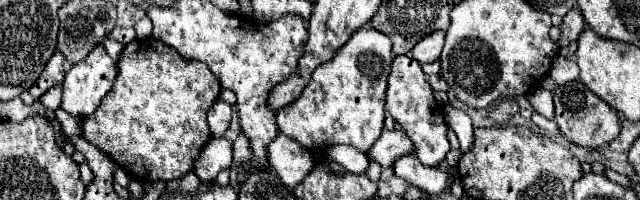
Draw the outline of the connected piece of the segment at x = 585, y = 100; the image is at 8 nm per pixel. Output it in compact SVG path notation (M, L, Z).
M579 79L555 87L553 89L553 101L555 101L555 123L559 125L561 133L569 141L573 141L581 147L589 147L589 149L605 147L621 131L617 111L613 107L609 107L603 99L599 99L593 91L589 91Z

